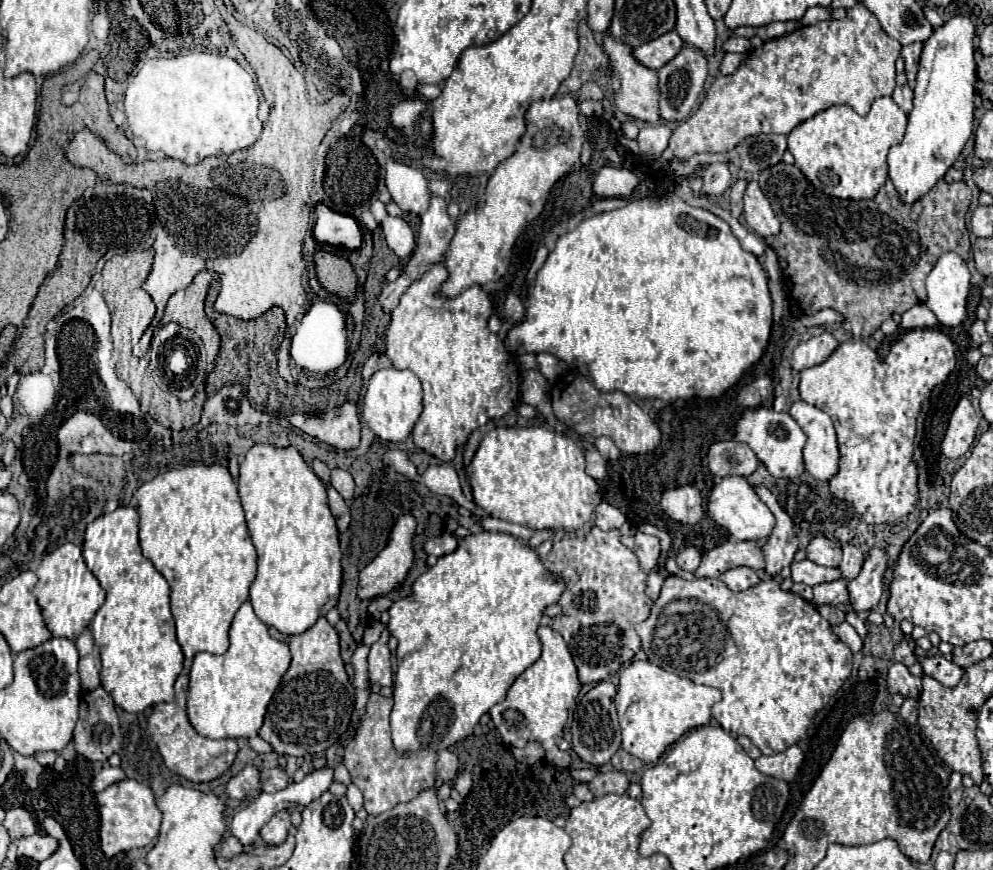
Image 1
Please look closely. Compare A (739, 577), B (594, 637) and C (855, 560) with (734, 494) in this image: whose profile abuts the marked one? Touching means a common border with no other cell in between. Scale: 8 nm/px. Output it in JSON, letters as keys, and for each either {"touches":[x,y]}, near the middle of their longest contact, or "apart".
{"A":"apart","B":"apart","C":"apart"}

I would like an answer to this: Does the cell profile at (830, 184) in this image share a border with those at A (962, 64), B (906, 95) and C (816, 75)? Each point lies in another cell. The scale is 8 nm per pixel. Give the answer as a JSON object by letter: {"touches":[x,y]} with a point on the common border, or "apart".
{"A":{"touches":[895,145]},"B":{"touches":[898,106]},"C":{"touches":[839,104]}}

